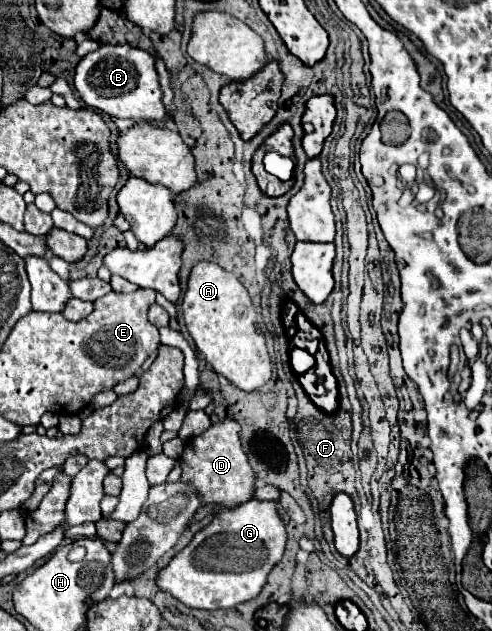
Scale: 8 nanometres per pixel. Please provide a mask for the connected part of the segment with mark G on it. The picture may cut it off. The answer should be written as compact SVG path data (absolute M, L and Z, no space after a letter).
M245 501L237 509L217 513L205 529L195 533L191 543L159 569L157 587L193 609L237 607L261 591L267 573L283 555L285 537L285 525L273 501Z

